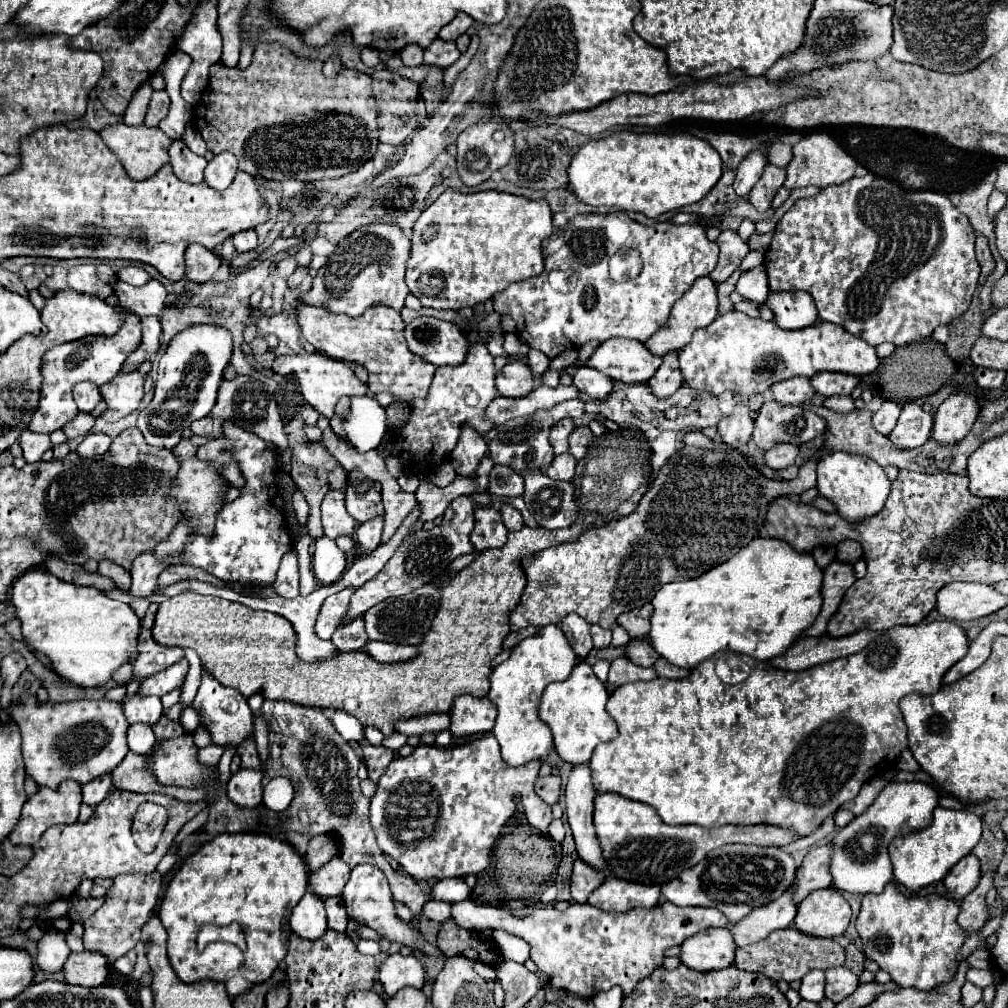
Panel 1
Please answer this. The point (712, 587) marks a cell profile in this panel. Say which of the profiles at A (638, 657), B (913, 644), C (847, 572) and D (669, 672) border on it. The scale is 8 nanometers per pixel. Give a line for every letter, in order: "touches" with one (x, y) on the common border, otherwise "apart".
A: touches (654, 648)
B: touches (701, 662)
C: touches (820, 603)
D: touches (674, 664)

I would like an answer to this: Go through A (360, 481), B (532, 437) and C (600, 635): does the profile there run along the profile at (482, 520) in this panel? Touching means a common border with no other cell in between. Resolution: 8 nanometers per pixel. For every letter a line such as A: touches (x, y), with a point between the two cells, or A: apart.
A: apart
B: apart
C: apart

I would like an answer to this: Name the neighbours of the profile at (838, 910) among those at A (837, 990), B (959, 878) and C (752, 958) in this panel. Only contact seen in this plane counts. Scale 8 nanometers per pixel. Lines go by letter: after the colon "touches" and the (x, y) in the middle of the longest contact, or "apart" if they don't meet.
A: apart
B: apart
C: touches (812, 934)

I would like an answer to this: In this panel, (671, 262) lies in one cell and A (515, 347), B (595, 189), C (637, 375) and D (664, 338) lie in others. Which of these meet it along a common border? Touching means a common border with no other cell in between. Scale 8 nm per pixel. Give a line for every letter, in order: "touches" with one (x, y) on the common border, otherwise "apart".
A: touches (524, 339)
B: touches (618, 209)
C: touches (623, 337)
D: touches (673, 304)

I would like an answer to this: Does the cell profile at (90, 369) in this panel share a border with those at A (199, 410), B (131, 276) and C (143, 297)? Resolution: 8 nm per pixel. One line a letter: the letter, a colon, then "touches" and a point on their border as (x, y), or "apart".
A: apart
B: apart
C: touches (133, 313)

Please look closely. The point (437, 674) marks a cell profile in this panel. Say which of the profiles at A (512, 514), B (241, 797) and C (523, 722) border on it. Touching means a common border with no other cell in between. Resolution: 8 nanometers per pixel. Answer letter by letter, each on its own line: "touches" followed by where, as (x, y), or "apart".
A: touches (516, 529)
B: apart
C: touches (489, 680)

